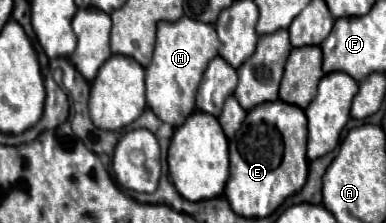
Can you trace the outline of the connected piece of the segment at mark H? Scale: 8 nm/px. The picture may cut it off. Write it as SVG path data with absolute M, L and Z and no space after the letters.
M187 16L177 22L161 22L157 24L157 44L153 52L153 60L145 70L147 84L147 106L155 112L155 116L173 128L181 126L187 116L195 110L195 94L201 82L201 76L207 64L217 56L221 42L217 38L215 26L199 20L191 20Z

